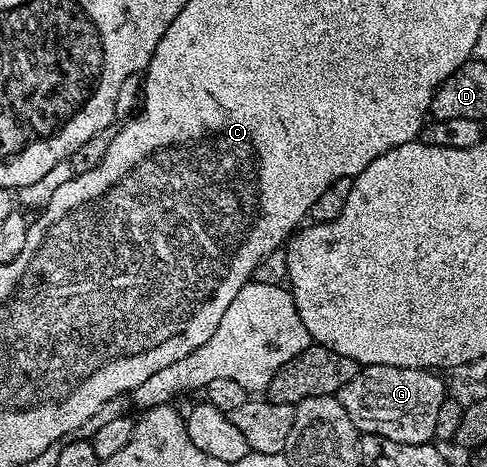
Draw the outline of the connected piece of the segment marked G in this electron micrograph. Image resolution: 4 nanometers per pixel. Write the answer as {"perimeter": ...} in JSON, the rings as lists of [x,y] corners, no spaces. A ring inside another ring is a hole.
{"perimeter":[[[365,365],[358,375],[339,391],[342,407],[361,434],[373,433],[398,443],[426,445],[434,438],[434,423],[446,396],[444,381],[439,372],[410,367]]]}

